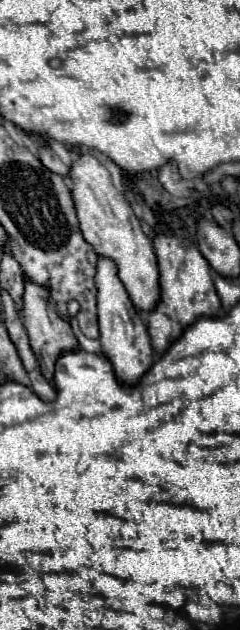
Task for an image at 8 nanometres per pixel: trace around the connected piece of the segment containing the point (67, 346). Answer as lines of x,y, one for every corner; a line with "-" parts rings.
25,281
25,293
23,293
23,325
27,329
27,335
29,335
29,345
37,357
37,363
39,363
39,369
43,373
43,377
47,381
51,381
53,377
53,367
55,367
55,361
59,357
59,353
63,351
71,351
71,349
77,349
77,339
71,331
71,325
67,321
63,321
57,311
53,309
53,305
49,305
49,289
43,287
43,285
37,285
33,281

